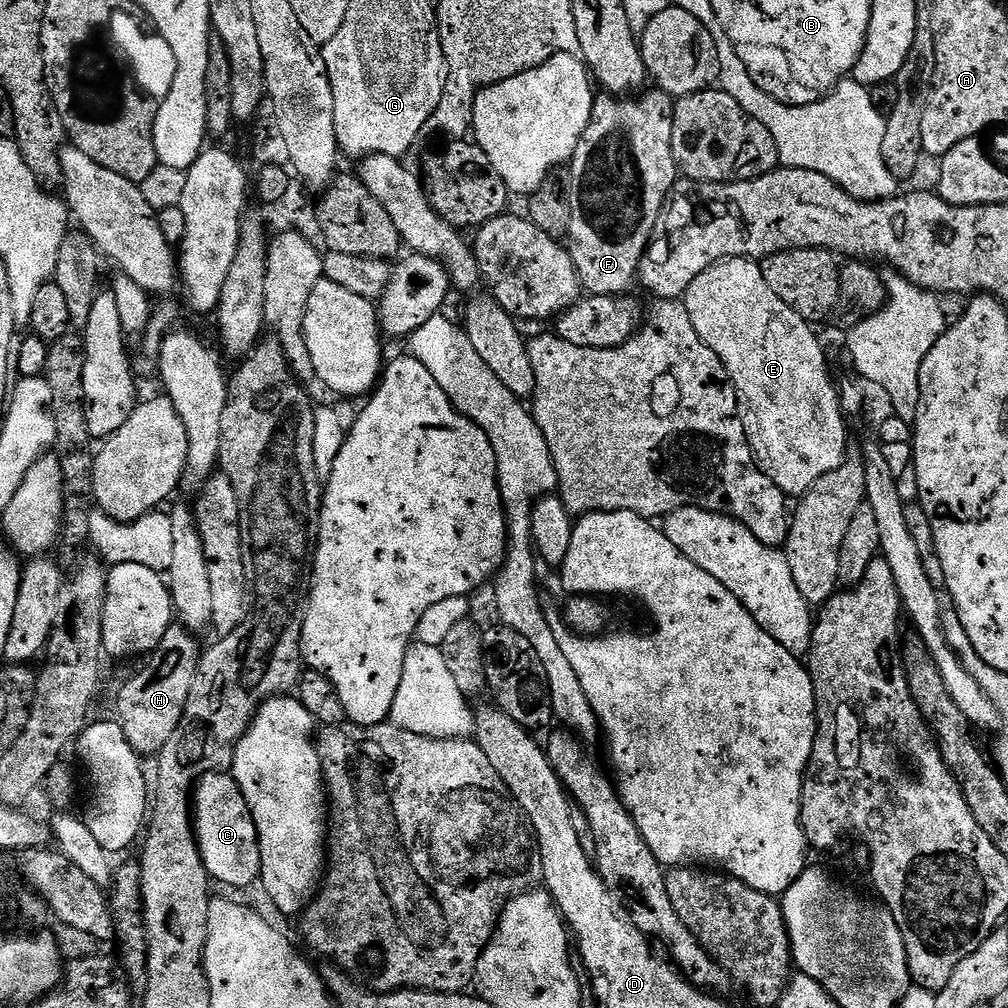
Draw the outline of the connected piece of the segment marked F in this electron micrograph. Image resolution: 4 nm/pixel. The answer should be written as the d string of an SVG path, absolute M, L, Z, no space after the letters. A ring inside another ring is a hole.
M645 91L639 98L597 95L592 106L590 122L574 150L570 167L567 169L570 230L566 237L566 247L578 270L583 291L594 296L623 296L629 291L632 280L634 284L637 279L644 249L648 247L652 232L660 221L660 214L670 199L672 189L678 183L676 163L672 157L674 100L665 92L651 91Z

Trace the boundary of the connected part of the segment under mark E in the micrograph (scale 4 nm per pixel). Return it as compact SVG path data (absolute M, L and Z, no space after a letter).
M746 256L720 260L714 266L702 270L702 274L698 274L698 278L694 278L694 282L690 282L688 291L684 293L682 299L684 308L690 310L690 322L694 326L694 330L698 330L698 338L702 342L706 342L706 346L710 350L714 350L714 354L722 362L724 371L727 372L728 378L732 382L732 390L740 407L740 422L746 430L748 446L752 456L756 459L756 467L764 471L764 476L770 478L770 482L774 486L778 486L778 490L785 497L805 496L810 490L810 486L814 486L814 482L818 482L818 478L822 478L822 474L830 474L830 470L838 470L838 466L844 463L849 455L848 428L844 425L846 413L840 406L837 385L835 383L832 385L832 376L828 373L828 360L824 357L824 348L820 345L815 330L812 329L815 327L809 321L802 319L790 306L786 306L786 302L782 302L782 298L778 298L778 294L774 294L774 290L770 290L770 286L766 286L766 278L762 274L759 263Z

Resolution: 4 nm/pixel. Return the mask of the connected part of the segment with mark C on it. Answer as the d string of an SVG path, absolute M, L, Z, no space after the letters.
M208 773L201 779L194 790L194 831L200 856L209 877L221 880L232 888L248 888L260 879L259 835L256 832L252 815L248 811L247 800L240 792L236 782L225 773Z

